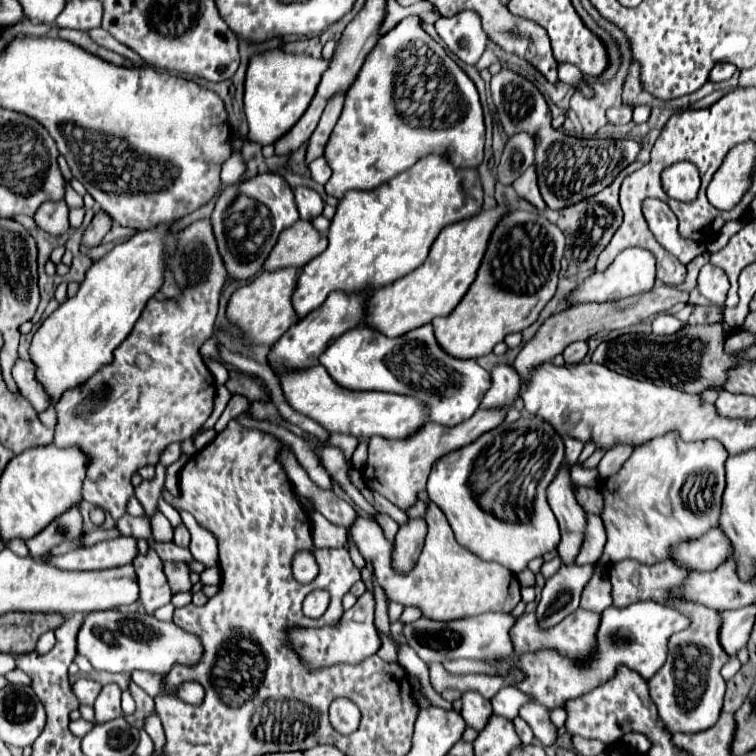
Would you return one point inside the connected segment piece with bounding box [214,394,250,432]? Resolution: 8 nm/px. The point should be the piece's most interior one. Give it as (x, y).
(238, 403)

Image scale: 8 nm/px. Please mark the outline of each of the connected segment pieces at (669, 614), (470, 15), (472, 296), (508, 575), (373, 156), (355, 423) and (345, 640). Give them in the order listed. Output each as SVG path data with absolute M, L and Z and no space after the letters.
M636 602L628 608L610 606L602 612L602 624L598 628L598 650L596 656L588 664L576 664L568 658L562 658L556 652L536 652L526 654L514 664L526 672L526 680L518 684L518 688L526 694L536 698L534 704L526 704L520 708L520 716L530 724L534 736L544 744L550 746L556 740L556 726L552 726L548 718L550 708L560 708L568 698L582 696L584 692L592 690L594 686L610 680L616 672L618 664L626 664L628 668L636 670L646 680L652 678L666 660L666 646L672 634L688 628L690 620L682 612L674 608L666 608L658 602Z
M464 10L452 18L438 18L434 22L438 36L446 46L466 64L476 64L486 48L486 34L480 26L480 16L476 12Z
M524 210L506 212L506 216L502 216L496 228L492 230L492 240L488 240L488 248L478 268L476 280L460 300L458 308L452 310L448 316L434 318L430 322L436 332L436 342L450 356L456 356L460 360L476 360L480 356L490 354L492 348L498 342L502 342L508 334L522 332L524 328L534 324L544 304L556 292L562 256L564 256L564 234L546 216L538 212L524 212Z
M432 502L428 504L428 512L424 520L428 524L426 542L423 544L416 566L406 576L398 576L392 570L390 566L392 544L386 542L376 522L356 518L352 526L346 528L348 530L346 544L354 542L360 554L366 558L366 562L374 566L374 572L380 576L380 586L384 588L388 598L404 606L420 606L424 616L432 620L440 620L440 622L484 614L484 612L498 612L498 610L510 612L520 602L520 584L516 576L500 564L480 560L480 556L476 556L474 552L468 552L468 548L459 544L444 512L436 504Z
M408 16L400 20L396 28L390 28L384 36L380 36L346 96L344 110L324 148L324 158L332 168L326 192L340 200L348 190L378 188L388 182L390 176L404 172L428 154L456 158L456 168L478 168L484 160L484 134L484 116L474 82L446 54L446 50L424 32L420 18Z
M320 364L302 372L280 372L280 384L288 404L294 406L296 412L316 420L330 434L342 432L356 438L404 438L412 436L412 432L418 432L428 422L428 408L424 408L420 400L388 392L352 392L340 388Z
M370 592L362 594L354 608L346 610L342 620L336 626L324 626L324 628L300 628L292 626L286 630L288 642L292 650L298 654L300 662L310 668L328 668L336 664L360 664L362 660L370 658L380 648L380 638L374 626L374 596Z

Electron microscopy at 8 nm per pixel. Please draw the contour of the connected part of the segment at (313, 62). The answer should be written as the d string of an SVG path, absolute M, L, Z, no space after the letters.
M272 48L250 58L244 82L244 112L248 118L248 138L258 144L272 144L282 134L286 134L306 112L322 72L328 68L328 62L306 56L290 54L282 48Z

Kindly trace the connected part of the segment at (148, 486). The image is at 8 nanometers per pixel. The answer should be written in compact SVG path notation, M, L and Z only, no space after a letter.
M158 464L156 466L156 476L152 480L142 480L142 484L134 490L136 498L140 500L140 504L144 504L146 516L152 516L152 512L156 510L156 504L158 504L158 498L160 498L160 490L164 486L164 472L166 472L166 466Z

